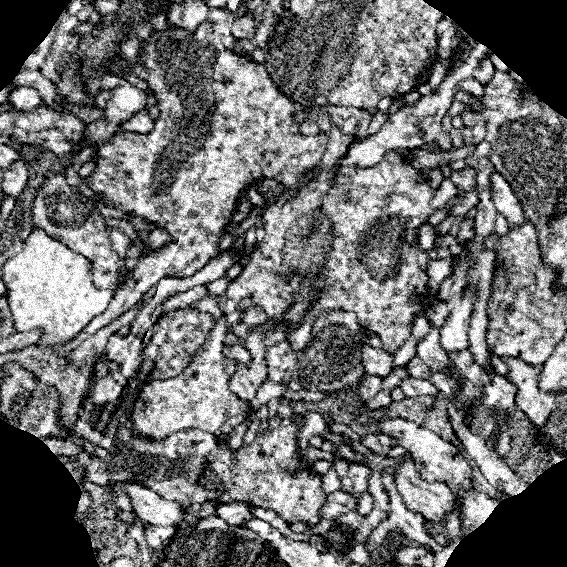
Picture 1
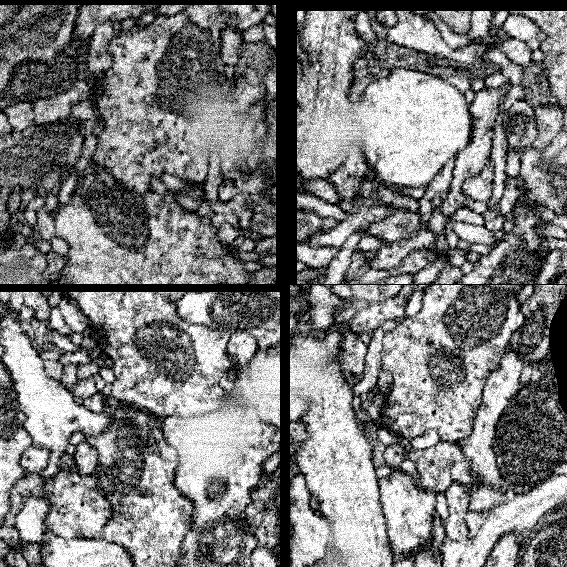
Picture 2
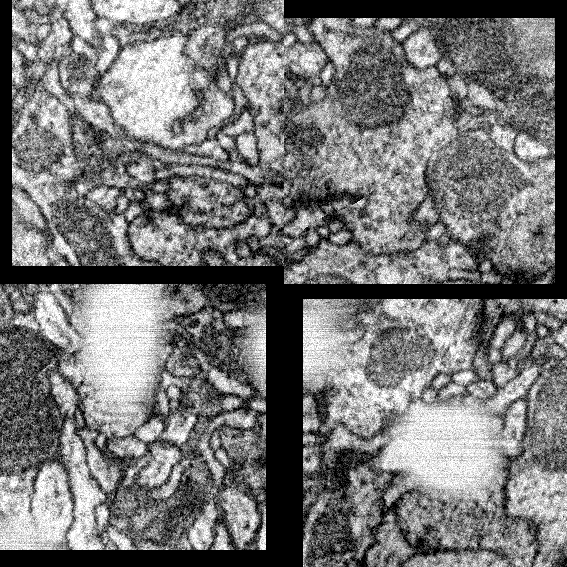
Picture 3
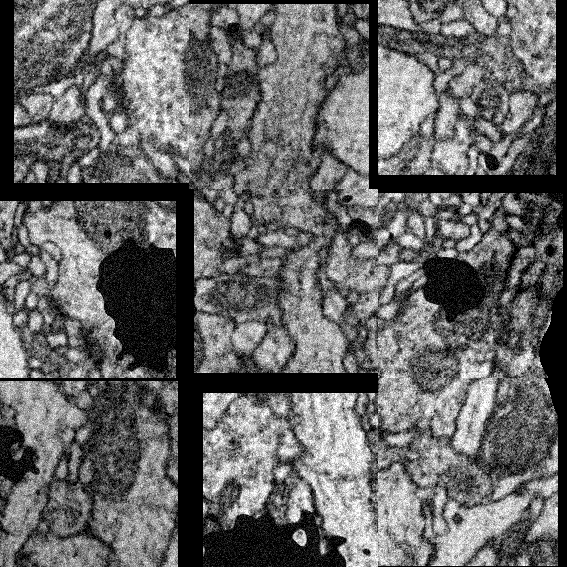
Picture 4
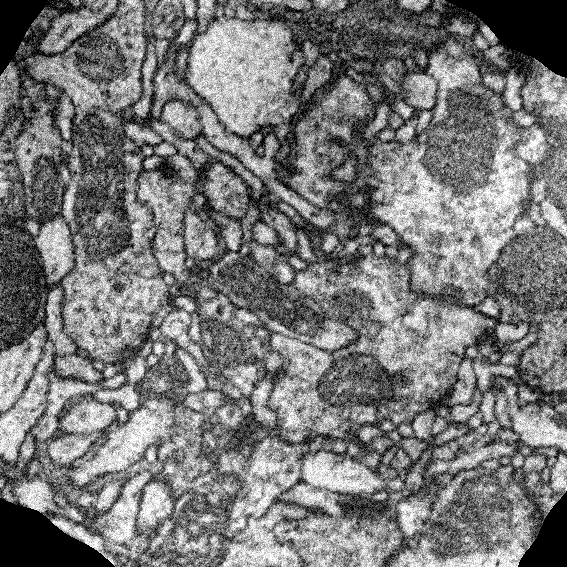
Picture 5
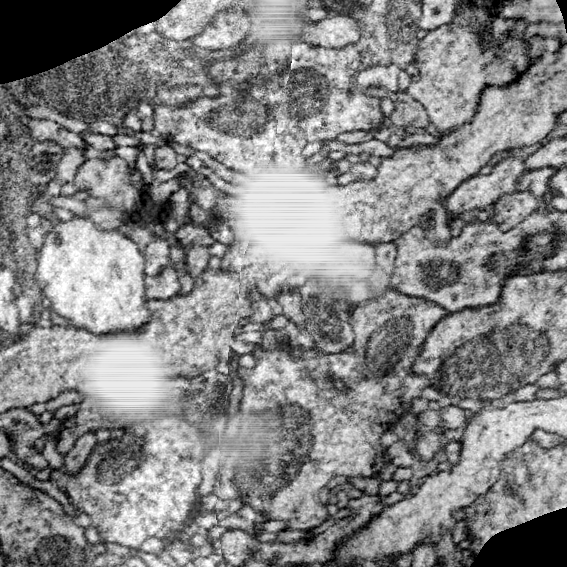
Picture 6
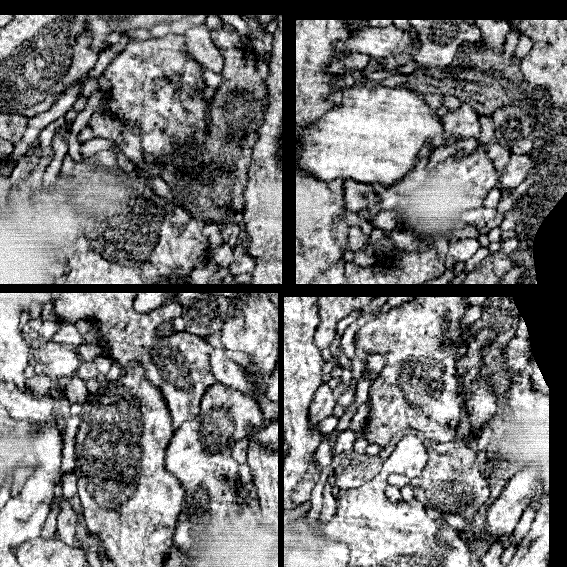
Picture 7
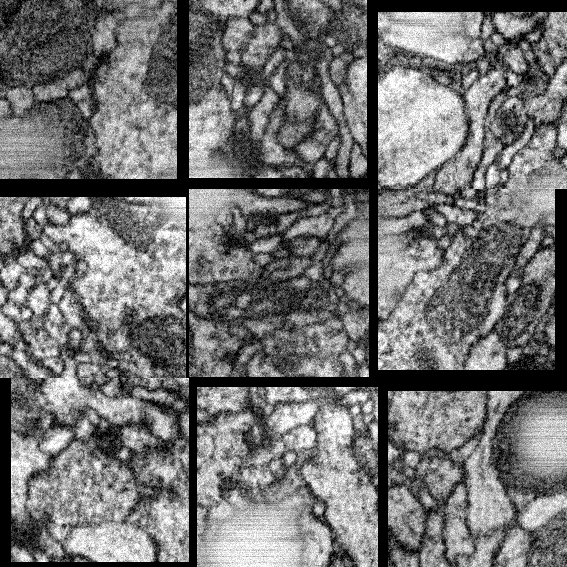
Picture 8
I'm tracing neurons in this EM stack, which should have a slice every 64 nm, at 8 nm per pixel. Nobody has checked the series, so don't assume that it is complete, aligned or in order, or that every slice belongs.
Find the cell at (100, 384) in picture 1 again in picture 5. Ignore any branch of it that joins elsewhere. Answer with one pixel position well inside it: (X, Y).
(139, 135)

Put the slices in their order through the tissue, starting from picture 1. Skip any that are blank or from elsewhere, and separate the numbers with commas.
1, 3, 5, 8, 2, 4, 6, 7

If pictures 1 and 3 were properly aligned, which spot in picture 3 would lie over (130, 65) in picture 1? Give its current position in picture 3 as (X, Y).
(336, 41)

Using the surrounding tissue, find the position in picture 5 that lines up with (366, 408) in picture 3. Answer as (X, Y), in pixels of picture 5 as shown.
(302, 410)

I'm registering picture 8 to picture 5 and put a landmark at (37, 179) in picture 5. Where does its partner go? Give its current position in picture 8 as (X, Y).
(536, 303)

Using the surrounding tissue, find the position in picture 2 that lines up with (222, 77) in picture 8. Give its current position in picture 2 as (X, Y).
(225, 93)

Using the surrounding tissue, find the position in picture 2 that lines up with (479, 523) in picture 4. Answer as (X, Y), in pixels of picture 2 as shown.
(494, 526)

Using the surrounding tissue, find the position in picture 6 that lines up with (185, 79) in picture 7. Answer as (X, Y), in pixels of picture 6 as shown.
(115, 470)

